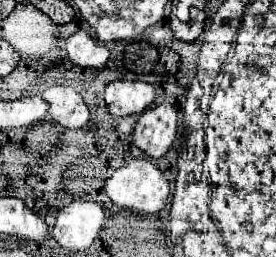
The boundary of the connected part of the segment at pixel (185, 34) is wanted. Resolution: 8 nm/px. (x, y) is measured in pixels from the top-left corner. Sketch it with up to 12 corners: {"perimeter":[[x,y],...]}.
{"perimeter":[[172,17],[174,37],[194,43],[204,29],[206,17],[190,17],[180,23]]}

